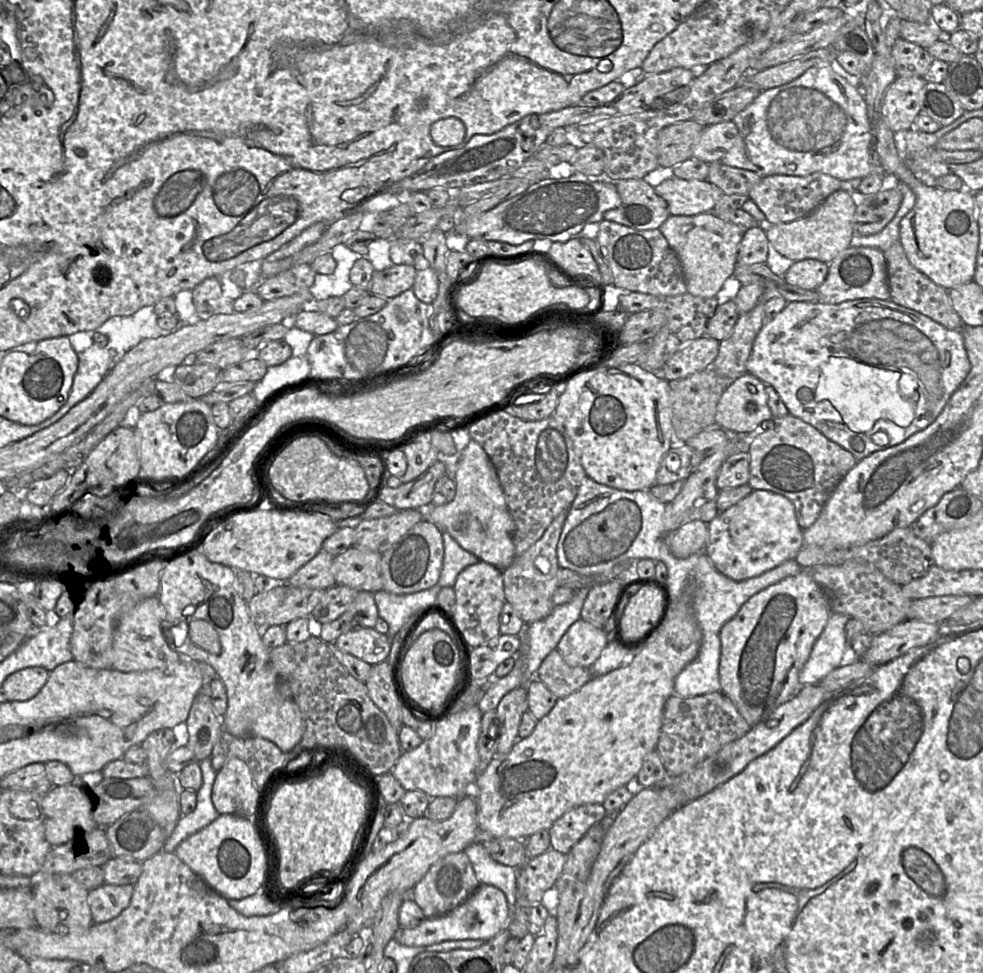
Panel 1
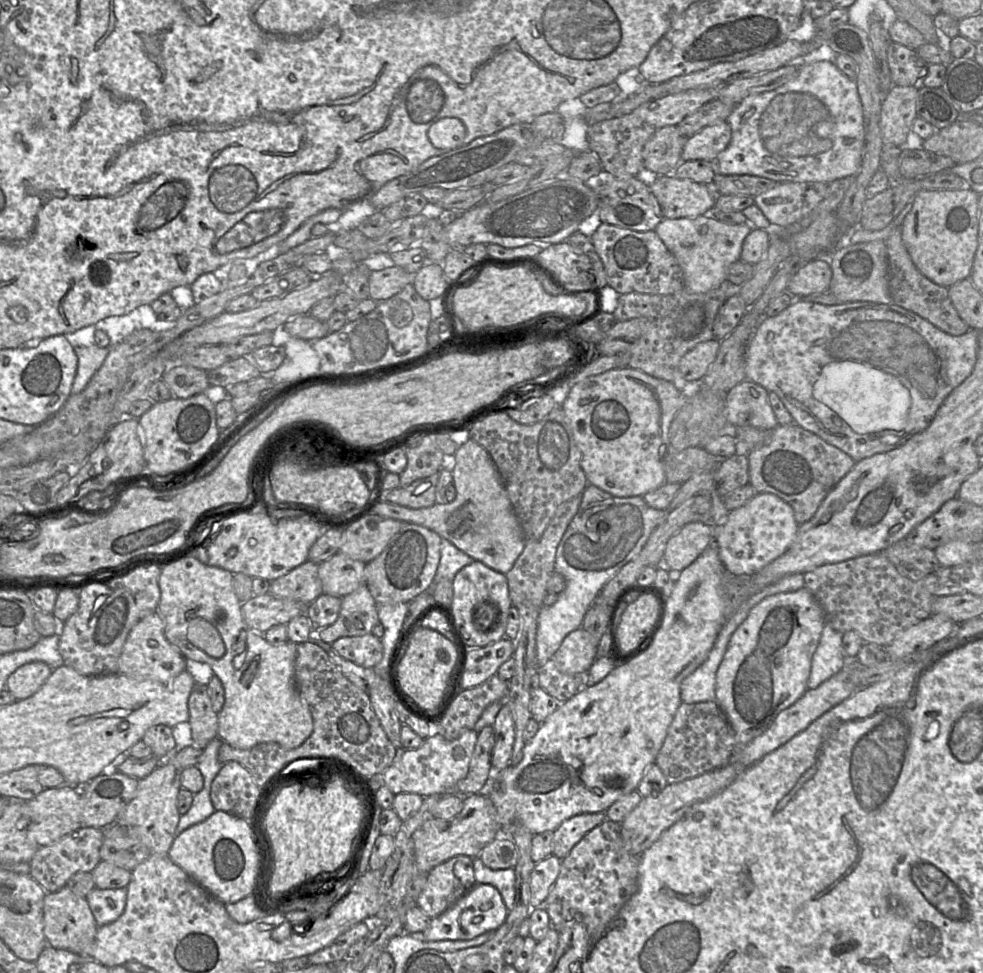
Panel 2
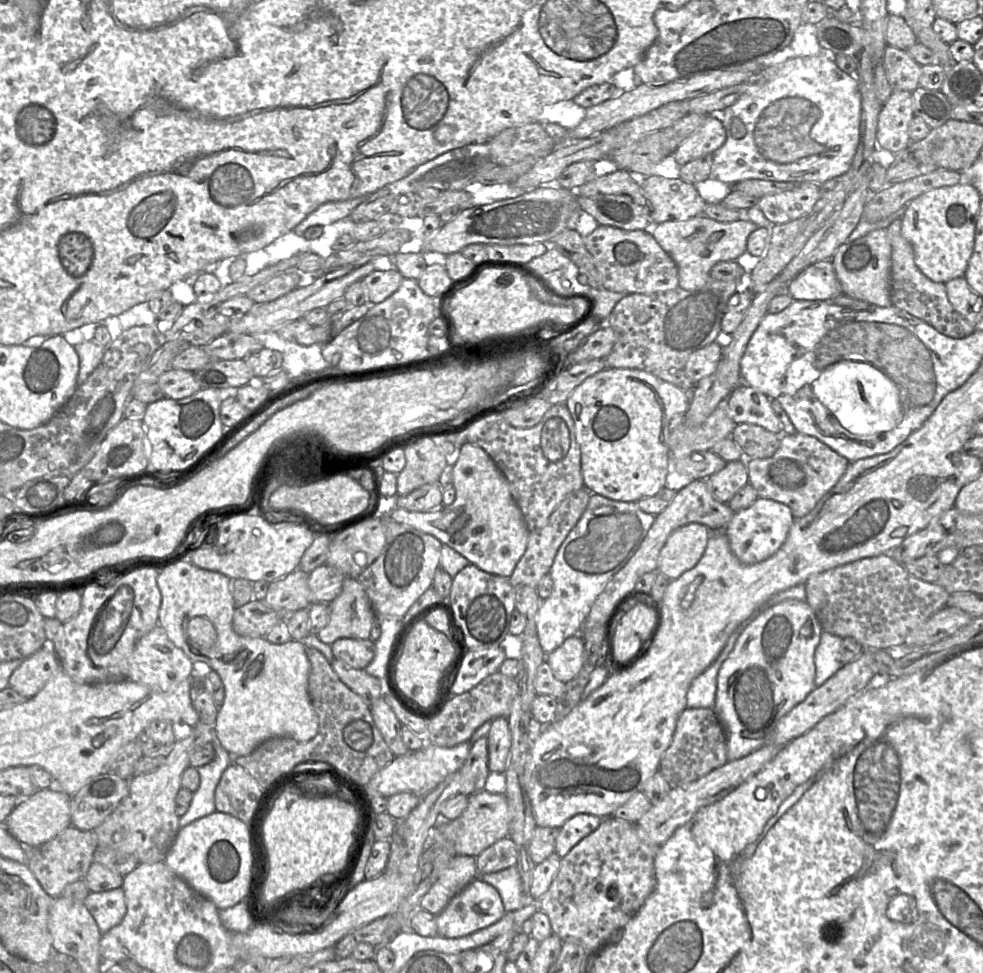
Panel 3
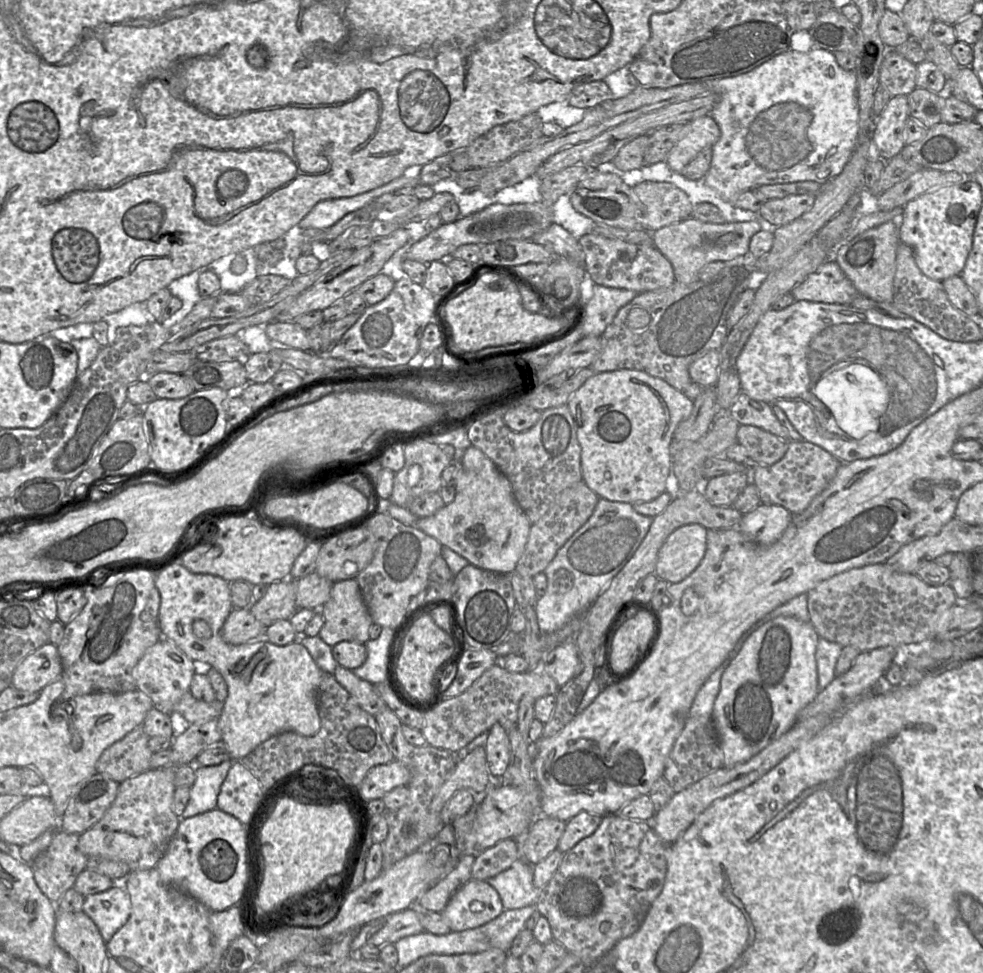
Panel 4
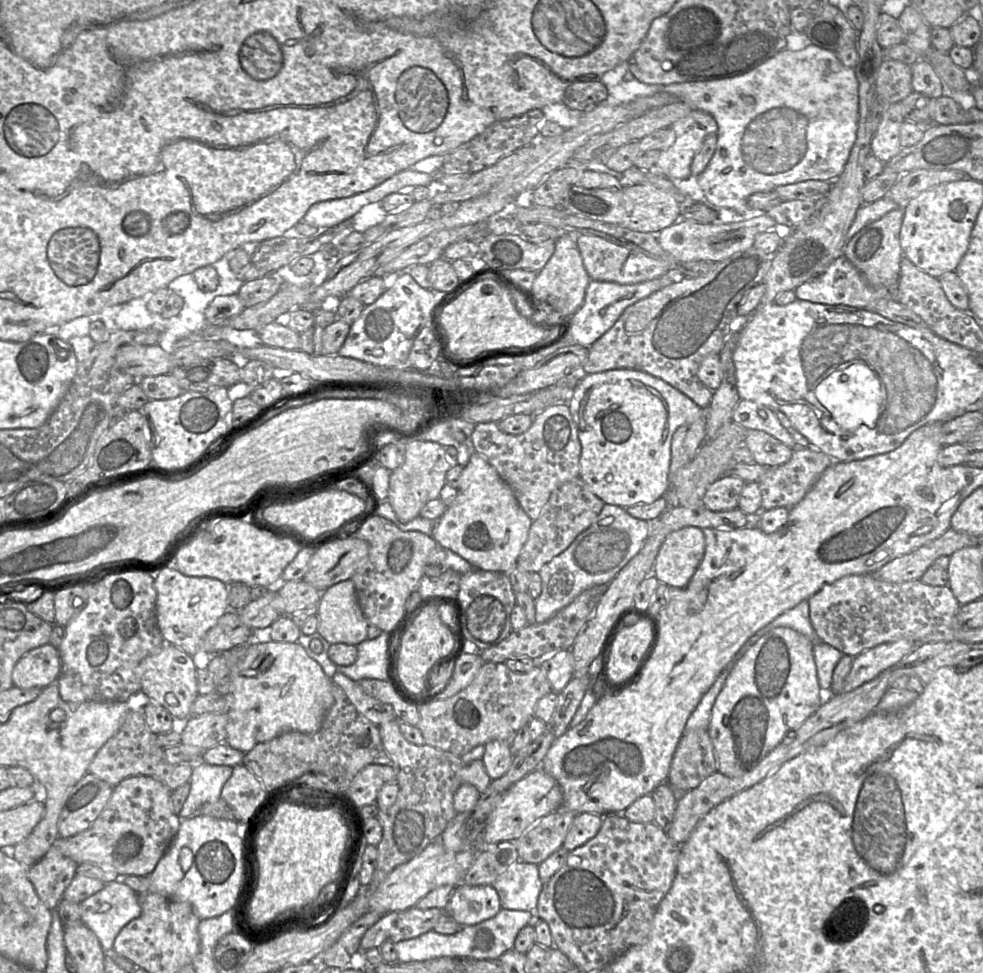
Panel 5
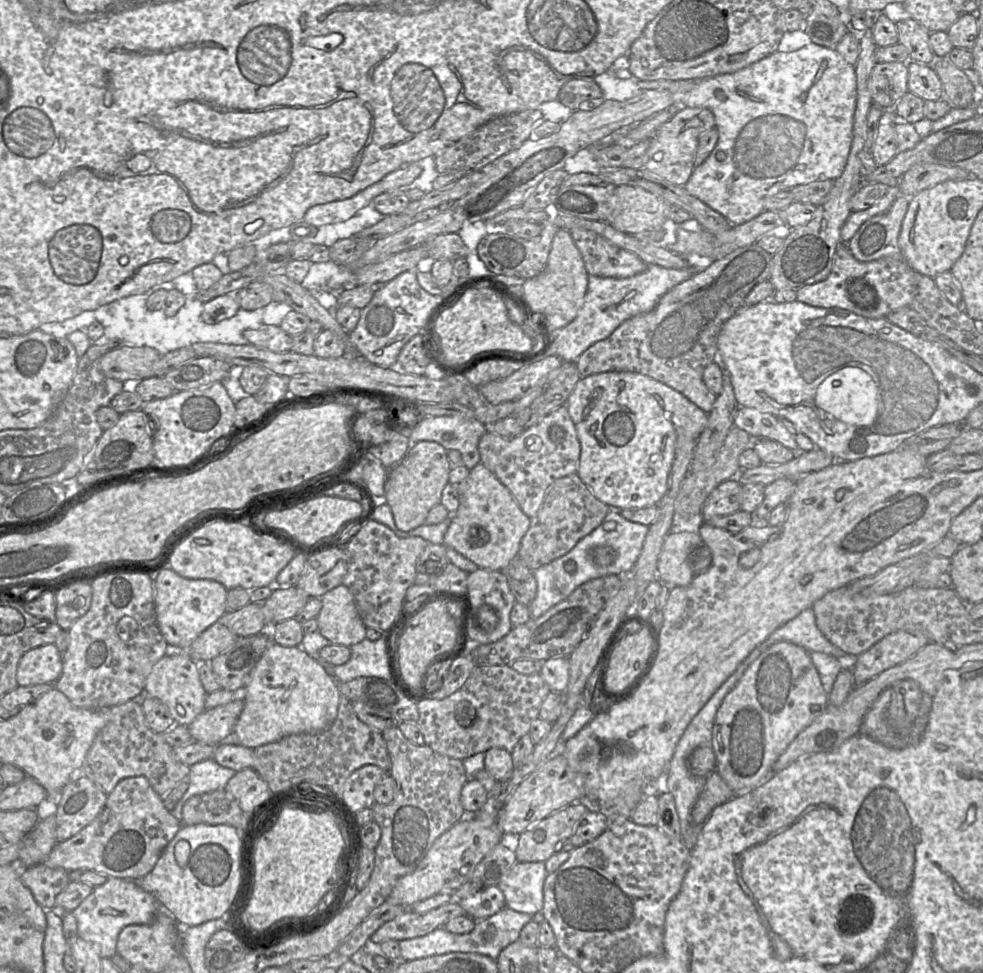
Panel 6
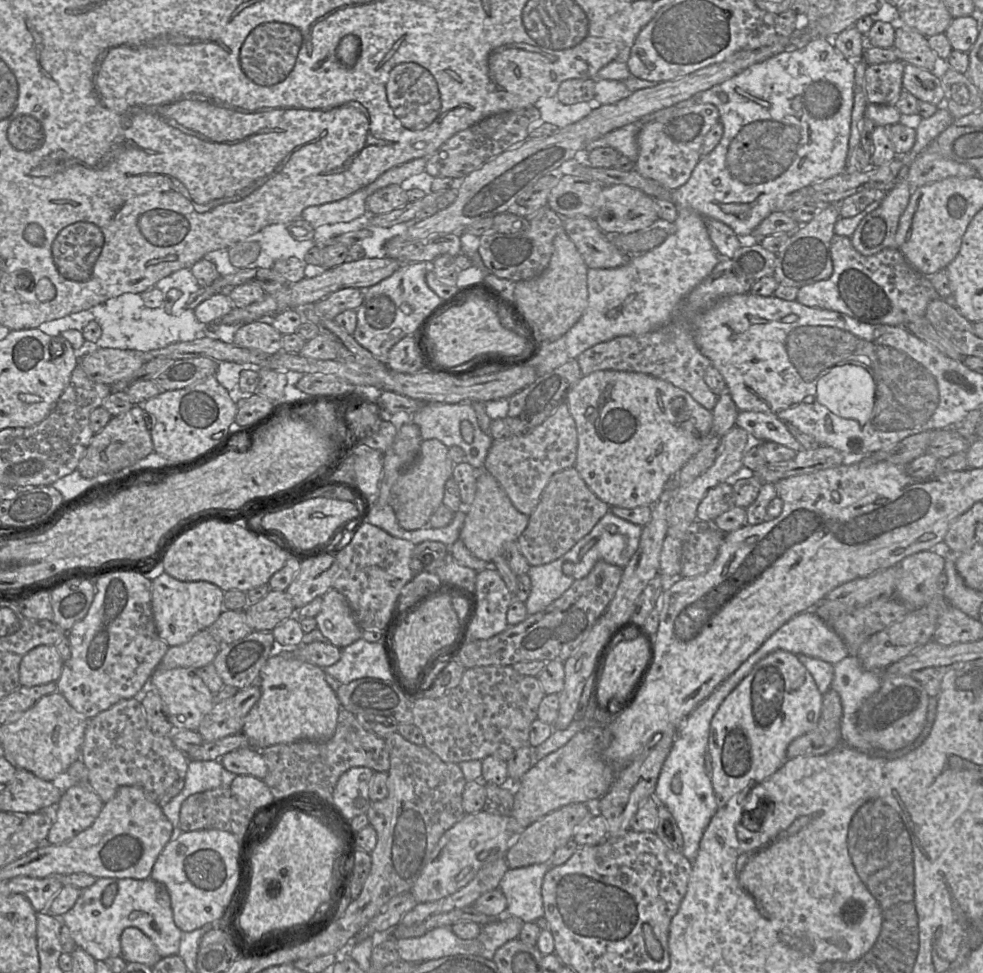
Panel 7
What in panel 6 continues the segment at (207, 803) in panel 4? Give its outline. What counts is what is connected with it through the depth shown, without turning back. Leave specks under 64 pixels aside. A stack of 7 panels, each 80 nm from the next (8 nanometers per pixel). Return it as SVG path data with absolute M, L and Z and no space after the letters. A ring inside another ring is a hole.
M213 758L190 766L188 790L171 811L172 815L182 821L183 806L191 797L216 790L224 790L228 781L236 772L233 769L222 767Z

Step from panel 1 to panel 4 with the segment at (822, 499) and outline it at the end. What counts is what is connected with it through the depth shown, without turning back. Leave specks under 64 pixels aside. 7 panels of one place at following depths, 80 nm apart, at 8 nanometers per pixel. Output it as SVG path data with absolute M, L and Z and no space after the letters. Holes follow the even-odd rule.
M789 441L784 457L770 466L750 465L750 480L759 491L760 501L779 505L791 514L802 513L832 481L842 463L823 448L808 441Z

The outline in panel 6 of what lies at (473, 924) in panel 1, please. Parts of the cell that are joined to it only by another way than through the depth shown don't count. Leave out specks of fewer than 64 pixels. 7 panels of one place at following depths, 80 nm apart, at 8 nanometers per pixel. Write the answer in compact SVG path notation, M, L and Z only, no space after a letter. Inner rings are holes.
M497 886L487 887L457 902L474 921L488 918L506 907L504 894Z

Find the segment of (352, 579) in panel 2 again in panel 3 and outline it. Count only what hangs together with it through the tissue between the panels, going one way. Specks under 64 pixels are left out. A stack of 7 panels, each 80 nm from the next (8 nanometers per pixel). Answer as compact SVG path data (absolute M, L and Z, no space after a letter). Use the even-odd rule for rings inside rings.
M327 564L315 568L308 576L312 603L333 601L340 594L344 579L340 571Z

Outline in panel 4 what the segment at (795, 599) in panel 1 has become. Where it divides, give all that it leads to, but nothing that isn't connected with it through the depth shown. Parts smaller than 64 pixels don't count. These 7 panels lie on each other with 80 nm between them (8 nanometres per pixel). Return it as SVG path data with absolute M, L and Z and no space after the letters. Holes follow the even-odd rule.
M780 616L763 624L746 639L722 674L713 707L712 720L723 751L723 766L732 767L757 755L792 729L797 722L798 713L815 699L820 691L815 659L819 638L810 622Z

